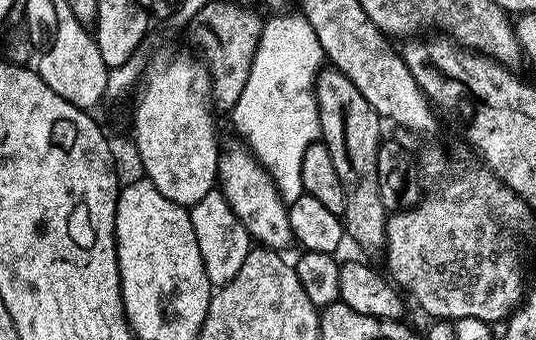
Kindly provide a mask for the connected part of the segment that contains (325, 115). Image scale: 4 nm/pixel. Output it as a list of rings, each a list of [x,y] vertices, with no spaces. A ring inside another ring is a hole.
[[[330,67],[319,70],[315,79],[315,98],[319,107],[319,131],[333,159],[333,167],[345,191],[345,207],[341,220],[349,241],[367,253],[384,252],[387,244],[389,210],[381,203],[381,183],[377,179],[377,151],[381,144],[381,119],[357,86],[345,79],[341,71]]]

